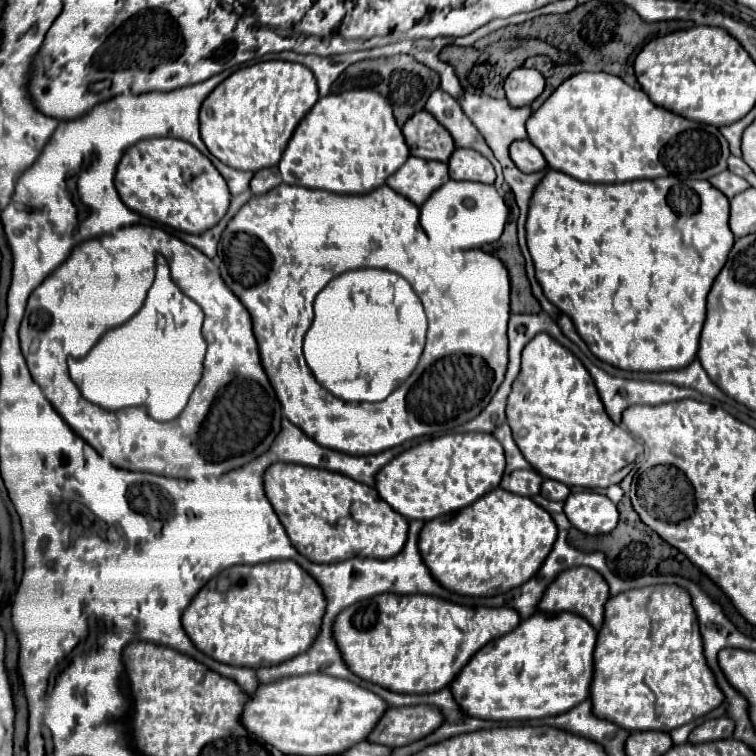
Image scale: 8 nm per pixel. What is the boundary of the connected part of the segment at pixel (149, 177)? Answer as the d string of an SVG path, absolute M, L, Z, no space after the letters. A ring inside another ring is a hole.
M148 138L130 146L118 164L114 184L130 210L190 234L212 228L230 204L230 192L220 172L192 144L178 138Z

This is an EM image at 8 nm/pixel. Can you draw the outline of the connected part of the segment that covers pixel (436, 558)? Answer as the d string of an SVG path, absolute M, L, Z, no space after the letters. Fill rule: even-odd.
M496 488L456 514L424 522L418 548L432 578L462 596L496 596L530 580L556 542L556 524L530 498Z

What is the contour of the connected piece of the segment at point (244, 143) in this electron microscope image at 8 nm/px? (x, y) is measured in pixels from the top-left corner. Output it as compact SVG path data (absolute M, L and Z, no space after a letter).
M284 60L258 62L236 70L212 90L200 108L200 134L210 154L220 162L236 170L254 172L278 164L294 128L316 100L316 78L306 66Z

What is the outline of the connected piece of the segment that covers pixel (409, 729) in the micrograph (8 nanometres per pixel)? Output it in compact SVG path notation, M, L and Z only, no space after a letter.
M404 706L388 708L370 732L368 740L382 746L404 746L416 742L442 724L442 714L434 706Z

